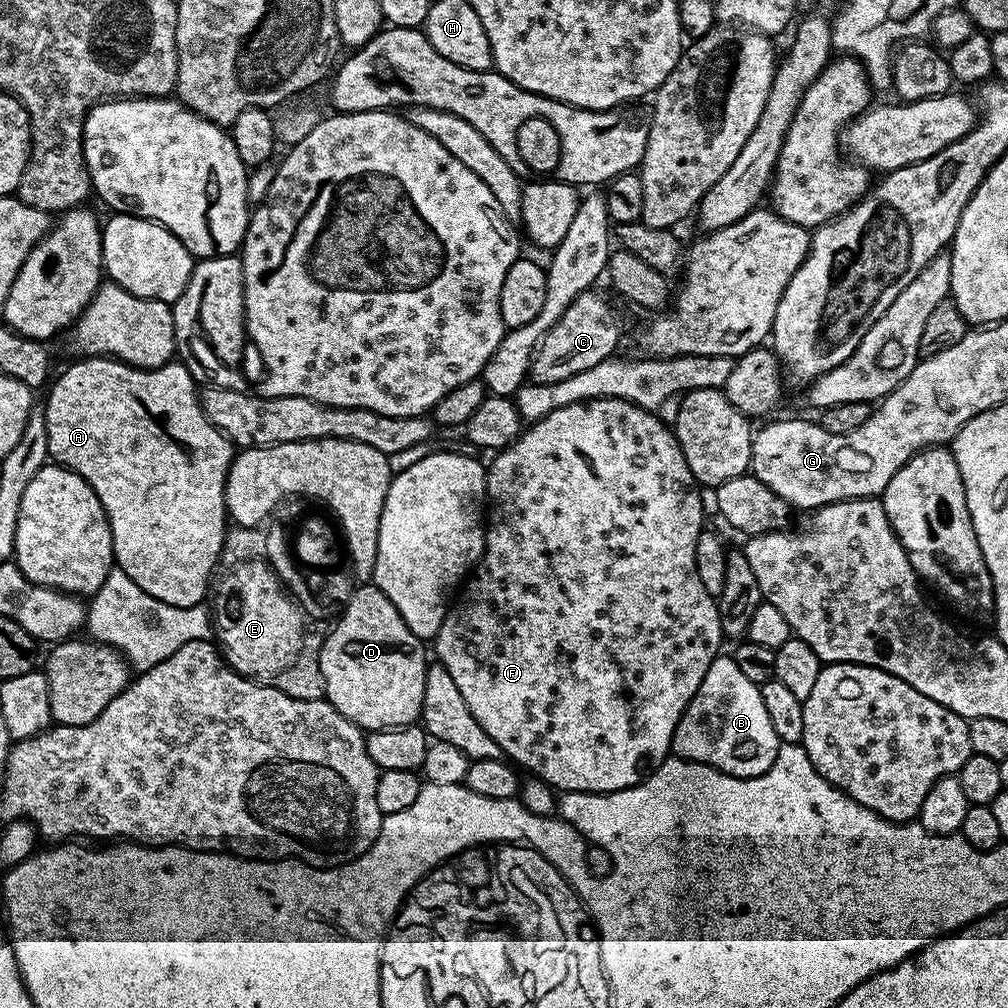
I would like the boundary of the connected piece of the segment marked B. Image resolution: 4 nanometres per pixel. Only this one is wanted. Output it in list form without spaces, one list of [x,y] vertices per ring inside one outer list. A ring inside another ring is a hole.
[[[717,654],[714,662],[710,662],[710,670],[706,670],[706,678],[702,678],[702,686],[698,686],[698,694],[694,694],[678,722],[672,752],[681,760],[693,760],[731,776],[761,776],[774,766],[780,745],[778,734],[774,734],[774,725],[770,723],[770,714],[766,714],[760,685],[750,682],[750,678],[738,670],[731,655]]]

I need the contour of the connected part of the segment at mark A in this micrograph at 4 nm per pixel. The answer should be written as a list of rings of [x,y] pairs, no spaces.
[[[90,356],[77,359],[77,361],[77,364],[70,365],[57,380],[55,377],[51,381],[50,387],[47,389],[47,392],[49,391],[48,401],[42,405],[49,457],[63,468],[77,472],[92,487],[94,494],[98,494],[98,502],[102,502],[104,513],[108,515],[108,525],[112,531],[112,555],[115,567],[122,569],[138,586],[142,586],[142,590],[146,590],[146,594],[150,594],[170,606],[189,608],[201,603],[209,595],[210,577],[217,571],[221,561],[226,533],[224,487],[234,455],[232,441],[223,436],[206,418],[200,405],[197,381],[188,373],[184,364],[169,362],[161,368],[132,368],[129,364],[122,363],[121,360],[107,356]]]

